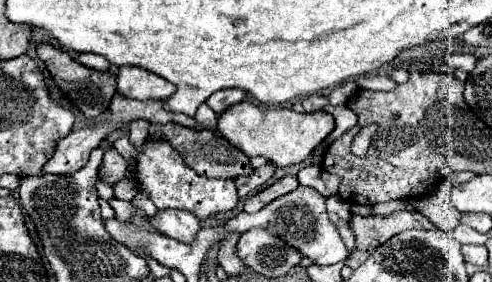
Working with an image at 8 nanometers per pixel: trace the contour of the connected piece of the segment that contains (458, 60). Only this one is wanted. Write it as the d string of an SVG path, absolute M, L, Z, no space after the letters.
M448 52L444 54L444 62L448 62L450 66L454 68L460 68L460 70L466 70L468 74L474 70L474 64L476 64L476 56L472 54L458 54L458 52Z

